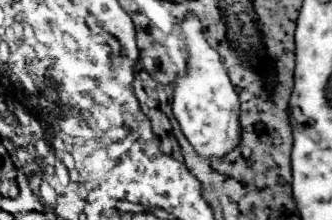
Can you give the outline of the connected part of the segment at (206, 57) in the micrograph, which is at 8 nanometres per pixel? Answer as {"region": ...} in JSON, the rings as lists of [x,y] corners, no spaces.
{"region":[[[187,17],[183,21],[183,35],[187,39],[189,67],[187,73],[177,79],[175,101],[173,101],[175,117],[181,125],[183,135],[199,155],[223,157],[239,143],[239,113],[237,113],[239,99],[219,61],[217,51],[211,49],[209,43],[205,41],[201,33],[201,23],[193,17]]]}

